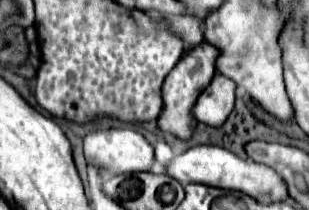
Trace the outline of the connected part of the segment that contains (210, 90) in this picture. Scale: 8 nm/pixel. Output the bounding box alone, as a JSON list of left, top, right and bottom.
[194,73,236,127]

